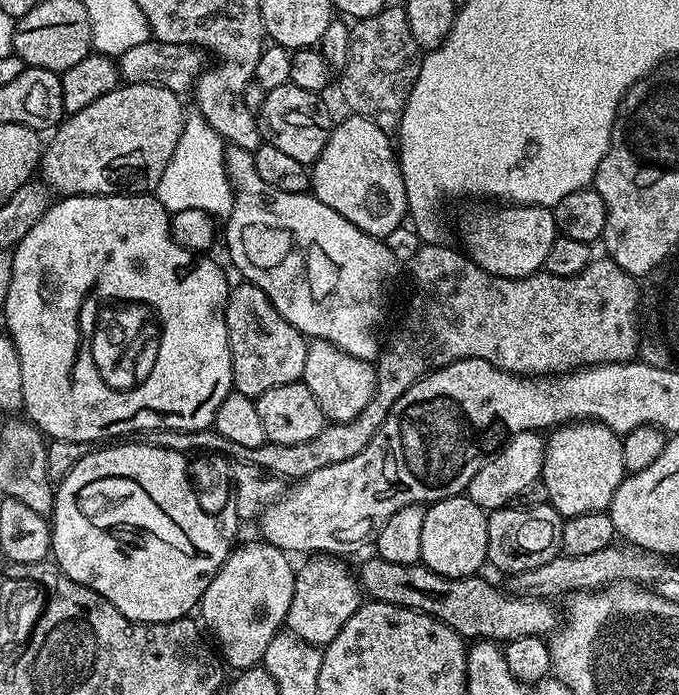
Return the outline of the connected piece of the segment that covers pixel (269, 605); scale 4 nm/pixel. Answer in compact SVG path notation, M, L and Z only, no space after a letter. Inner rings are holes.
M244 544L229 551L223 566L209 580L198 605L199 619L220 643L219 655L229 669L257 667L264 659L266 646L285 627L296 581L294 564L288 560L289 553L272 544Z

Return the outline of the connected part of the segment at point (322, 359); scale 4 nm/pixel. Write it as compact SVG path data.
M312 340L306 354L306 370L303 384L314 394L318 406L322 410L325 421L334 424L348 424L374 398L376 389L375 363L359 360L325 340Z

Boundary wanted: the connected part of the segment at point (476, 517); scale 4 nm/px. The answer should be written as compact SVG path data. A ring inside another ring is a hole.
M467 494L459 496L451 496L445 500L437 500L435 504L427 505L424 513L424 521L422 522L422 554L420 559L424 565L430 570L434 570L438 574L442 574L446 578L462 578L463 576L474 576L481 571L480 567L485 567L488 558L488 512L480 508L476 503L468 497Z

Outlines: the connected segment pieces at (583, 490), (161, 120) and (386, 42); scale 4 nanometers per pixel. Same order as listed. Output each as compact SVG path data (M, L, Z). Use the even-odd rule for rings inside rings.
M595 422L566 424L547 437L542 479L549 490L548 503L559 516L567 518L611 509L614 490L618 490L626 475L623 445L617 433Z
M124 84L117 86L110 94L102 94L102 98L98 98L94 102L90 102L90 106L86 106L82 110L71 113L67 118L60 121L58 127L51 133L52 141L47 141L46 147L43 149L40 166L38 169L39 175L42 177L43 183L47 184L53 193L59 194L61 197L66 196L111 196L113 195L114 188L112 183L116 180L116 172L120 176L132 175L129 178L129 189L136 190L141 184L141 189L151 189L162 178L162 174L166 170L166 166L170 162L170 158L174 154L174 146L178 146L178 138L184 129L184 118L186 109L180 105L181 97L177 93L166 90L157 84Z
M389 6L374 18L351 25L350 58L339 73L338 83L353 114L374 122L384 132L395 133L408 101L413 82L418 78L422 50L410 34L410 22L403 7Z

